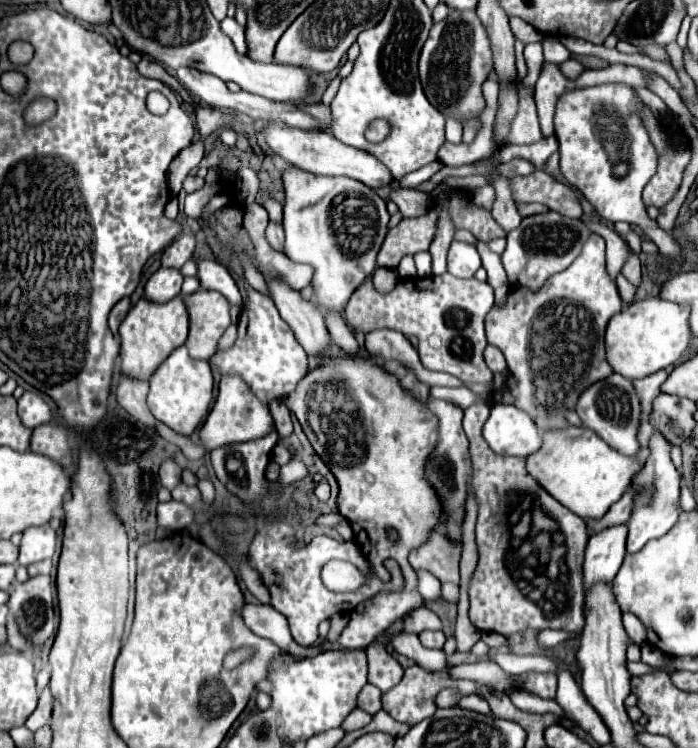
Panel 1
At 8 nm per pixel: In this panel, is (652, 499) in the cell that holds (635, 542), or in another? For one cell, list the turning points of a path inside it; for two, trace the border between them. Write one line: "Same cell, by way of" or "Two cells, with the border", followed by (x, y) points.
Same cell, by way of (654, 519)

